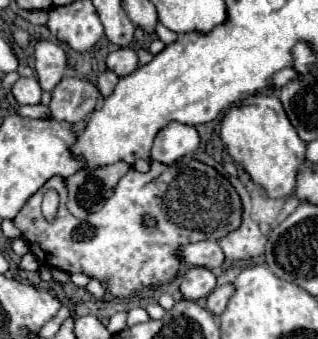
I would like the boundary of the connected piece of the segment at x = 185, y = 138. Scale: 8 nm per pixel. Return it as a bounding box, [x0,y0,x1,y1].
[151,122,199,164]

